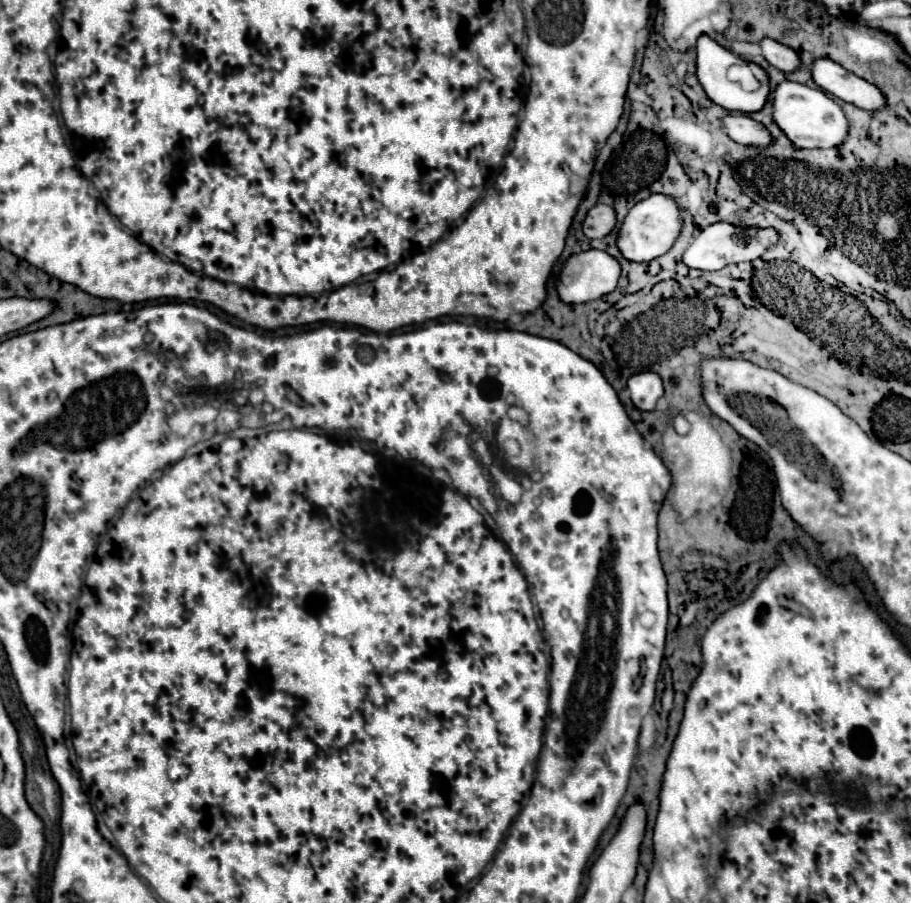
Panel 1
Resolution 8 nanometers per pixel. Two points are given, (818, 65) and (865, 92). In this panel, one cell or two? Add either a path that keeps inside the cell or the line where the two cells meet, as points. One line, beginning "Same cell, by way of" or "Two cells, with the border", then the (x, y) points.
Same cell, by way of (860, 92)

